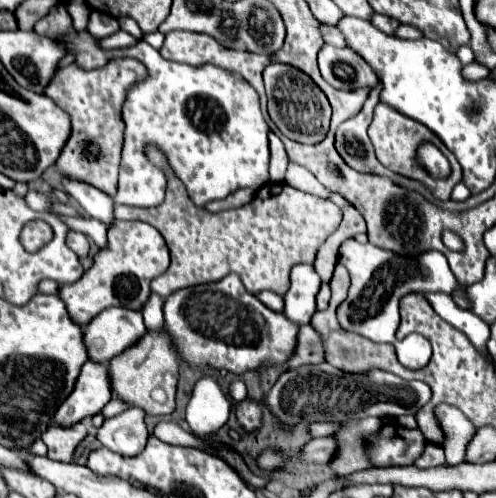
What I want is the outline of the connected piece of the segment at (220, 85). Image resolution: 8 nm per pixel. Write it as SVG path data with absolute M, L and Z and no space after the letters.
M54 6L40 22L36 22L34 30L50 38L66 40L68 54L74 54L76 64L86 70L106 66L110 56L138 58L138 62L146 66L146 78L128 88L126 102L122 106L126 130L118 194L114 198L116 204L152 208L164 200L168 180L164 170L146 158L148 146L158 148L166 156L168 166L182 180L196 206L206 206L212 200L226 198L240 188L260 190L270 182L270 128L262 118L256 90L240 74L212 64L192 68L188 64L170 62L144 40L118 50L100 50L96 38L92 38L86 30L80 34L72 30L66 6Z

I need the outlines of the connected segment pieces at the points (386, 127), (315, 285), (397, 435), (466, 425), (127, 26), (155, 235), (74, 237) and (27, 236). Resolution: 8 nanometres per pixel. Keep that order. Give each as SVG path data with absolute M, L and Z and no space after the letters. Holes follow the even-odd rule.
M380 102L380 104L376 106L376 110L374 110L374 120L372 120L372 124L370 124L368 134L370 134L370 140L372 140L372 144L374 144L374 150L376 150L378 160L380 160L386 168L390 168L390 170L394 170L394 172L398 172L398 174L402 174L402 176L408 176L408 178L414 178L414 180L424 182L426 186L430 186L430 190L434 190L436 198L440 198L440 200L448 200L450 194L452 194L452 188L462 180L462 168L460 168L458 160L456 160L456 158L448 152L448 148L442 144L442 140L440 140L432 130L424 128L424 124L420 124L420 122L416 122L416 120L412 120L412 118L400 114L398 110L394 110L392 106L388 106L388 104L384 104L384 102ZM422 142L432 142L436 148L440 148L442 154L446 154L446 158L448 158L448 162L450 162L450 176L448 176L448 178L432 178L432 176L422 168L422 164L420 164L420 160L418 160L418 146L420 146Z
M296 264L290 274L290 290L284 294L284 314L296 324L310 324L312 314L316 312L316 294L320 290L320 276L314 266Z
M384 424L380 434L370 438L368 452L376 466L406 466L420 456L424 442L426 440L420 430L408 430L400 424Z
M446 406L446 410L436 410L436 420L444 434L442 448L444 448L446 463L457 465L464 462L466 446L476 434L474 424L454 406Z
M122 16L122 18L118 18L118 22L120 22L120 28L124 30L124 32L128 32L128 34L132 34L134 38L138 38L138 40L142 40L142 30L140 30L140 26L132 20L132 18L128 18L128 16Z
M114 220L108 228L108 244L94 256L92 268L86 270L74 284L62 284L58 294L64 300L72 320L80 326L86 326L96 314L110 306L142 310L150 294L152 278L164 274L168 264L168 248L156 228L148 226L146 222Z
M70 230L68 232L68 242L66 242L68 246L70 246L70 250L74 250L80 258L84 258L84 256L88 256L88 238L82 234L82 232L74 232L74 230Z
M42 220L28 222L28 226L24 226L24 230L20 234L20 240L28 252L36 252L42 246L46 246L46 242L52 240L52 228Z

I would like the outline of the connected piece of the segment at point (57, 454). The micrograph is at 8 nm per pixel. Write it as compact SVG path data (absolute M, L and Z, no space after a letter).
M50 422L50 426L42 434L42 440L48 446L48 458L58 462L72 462L74 448L84 436L86 436L86 426L82 422L74 426L62 426Z

